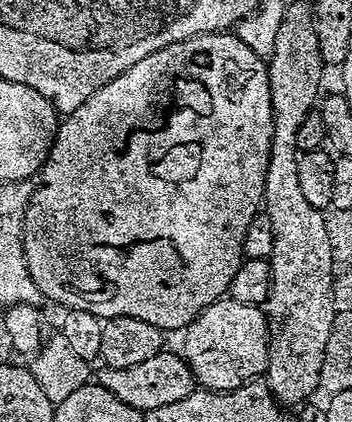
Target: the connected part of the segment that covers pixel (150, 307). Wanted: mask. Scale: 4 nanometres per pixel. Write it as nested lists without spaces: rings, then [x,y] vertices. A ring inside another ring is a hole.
[[[233,31],[205,32],[192,38],[172,42],[148,58],[140,58],[136,66],[128,66],[112,82],[100,86],[84,106],[65,113],[58,125],[58,133],[50,147],[50,153],[34,184],[34,193],[24,214],[24,258],[28,258],[28,274],[48,301],[55,300],[63,309],[88,310],[103,318],[127,316],[152,322],[170,334],[173,328],[185,330],[212,302],[223,299],[230,291],[230,283],[244,259],[244,233],[248,222],[263,207],[264,178],[268,174],[268,158],[272,142],[272,98],[268,64],[258,56]]]

